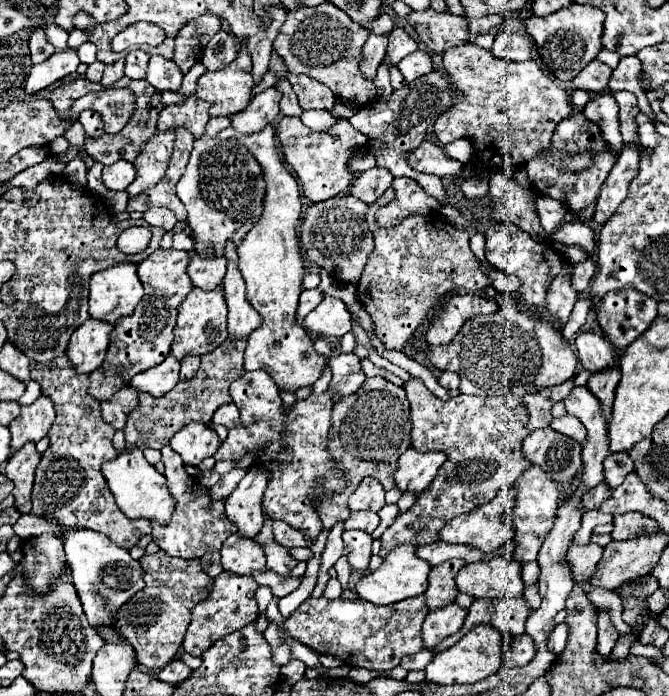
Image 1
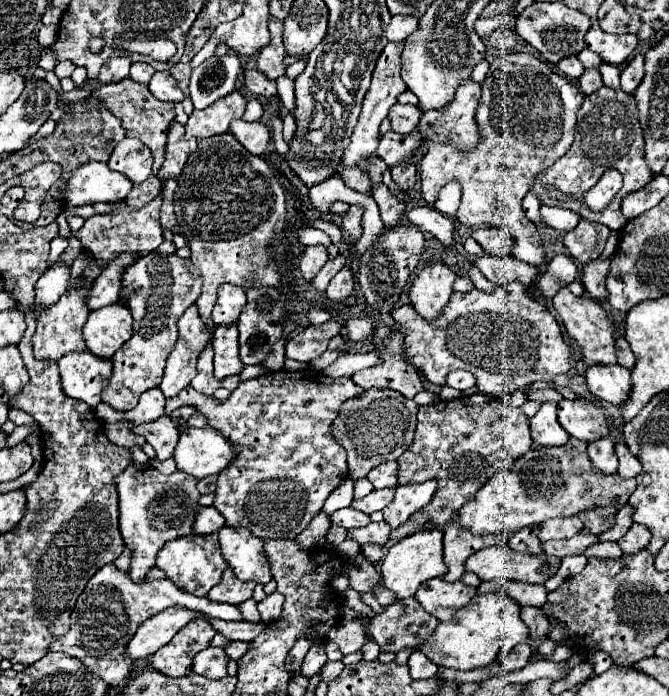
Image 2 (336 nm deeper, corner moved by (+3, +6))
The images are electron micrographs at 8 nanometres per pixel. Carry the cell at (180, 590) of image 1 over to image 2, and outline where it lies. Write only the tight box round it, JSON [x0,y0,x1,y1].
[151,616,215,676]

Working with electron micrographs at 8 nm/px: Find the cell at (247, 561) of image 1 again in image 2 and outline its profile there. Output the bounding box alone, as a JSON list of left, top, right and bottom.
[207,568,255,604]

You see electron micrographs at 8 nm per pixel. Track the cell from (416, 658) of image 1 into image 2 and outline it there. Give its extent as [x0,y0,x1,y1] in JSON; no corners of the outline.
[407,650,437,678]

